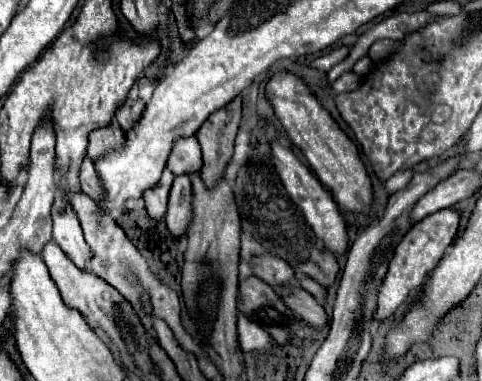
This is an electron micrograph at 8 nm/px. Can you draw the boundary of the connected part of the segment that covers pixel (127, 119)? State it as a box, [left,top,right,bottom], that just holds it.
[116,98,142,132]

